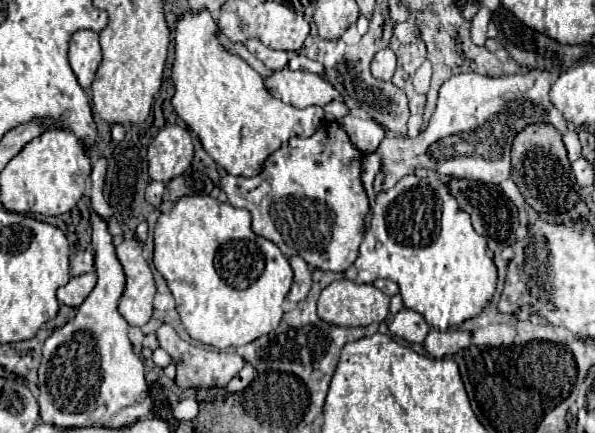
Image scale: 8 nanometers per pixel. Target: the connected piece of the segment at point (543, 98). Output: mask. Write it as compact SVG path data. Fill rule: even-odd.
M530 69L520 75L476 75L464 73L450 77L440 87L438 107L428 127L416 137L386 135L376 149L382 163L382 191L392 189L402 177L414 175L418 169L436 169L438 175L456 179L474 179L482 183L502 183L510 177L510 147L514 131L522 131L530 123L550 123L566 133L566 119L548 99L548 71Z

